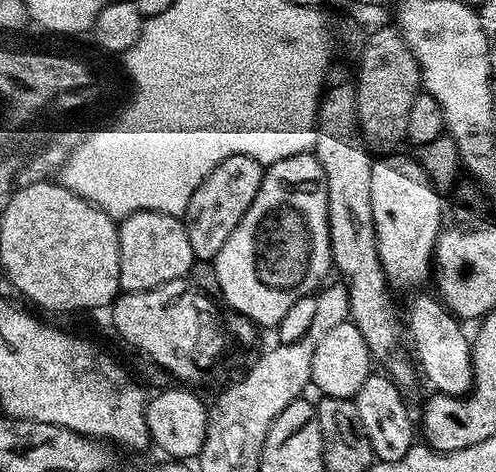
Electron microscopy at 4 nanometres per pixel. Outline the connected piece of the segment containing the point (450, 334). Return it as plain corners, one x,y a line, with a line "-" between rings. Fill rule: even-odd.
418,294
414,295
416,298
407,306
407,318
405,314
405,330
411,333
411,342
415,345
414,361
422,377
423,374
427,377
432,391
462,398
464,394
471,393
471,384
475,380
471,363
472,339
463,331
464,323
438,297

